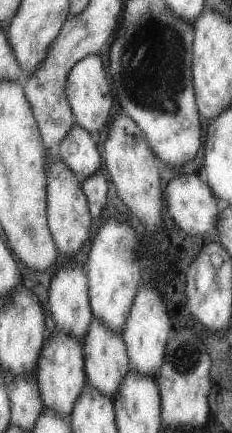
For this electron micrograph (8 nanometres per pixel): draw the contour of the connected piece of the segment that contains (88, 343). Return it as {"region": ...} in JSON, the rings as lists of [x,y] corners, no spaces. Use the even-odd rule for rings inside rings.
{"region":[[[94,315],[82,344],[88,383],[101,393],[113,398],[120,381],[123,381],[127,372],[131,370],[130,357],[122,333],[119,330],[111,329]]]}

